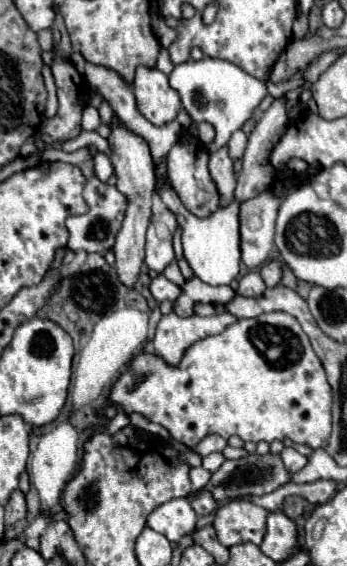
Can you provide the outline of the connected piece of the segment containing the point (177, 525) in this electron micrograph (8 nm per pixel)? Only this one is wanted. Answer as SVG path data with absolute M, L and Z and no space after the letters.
M171 499L147 517L147 527L165 535L171 543L177 543L183 535L193 533L195 523L197 517L189 505L189 499Z

